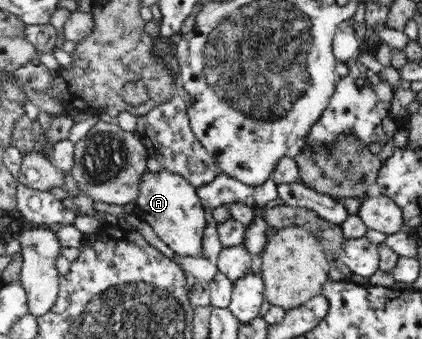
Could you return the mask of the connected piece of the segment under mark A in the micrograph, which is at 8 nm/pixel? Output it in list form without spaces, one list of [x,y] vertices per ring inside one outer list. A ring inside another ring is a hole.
[[[161,168],[159,172],[147,170],[139,178],[136,206],[137,218],[153,227],[157,236],[176,254],[201,257],[201,242],[205,231],[205,209],[199,205],[199,197],[193,186],[181,175]]]

